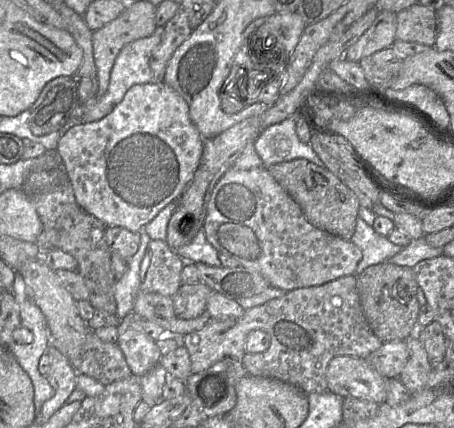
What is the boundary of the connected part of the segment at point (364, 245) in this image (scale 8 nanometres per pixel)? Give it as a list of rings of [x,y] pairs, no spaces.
[[[360,217],[356,220],[355,232],[350,241],[362,251],[362,259],[357,266],[355,275],[359,275],[369,266],[389,261],[403,248],[393,244],[388,237],[378,234]]]

